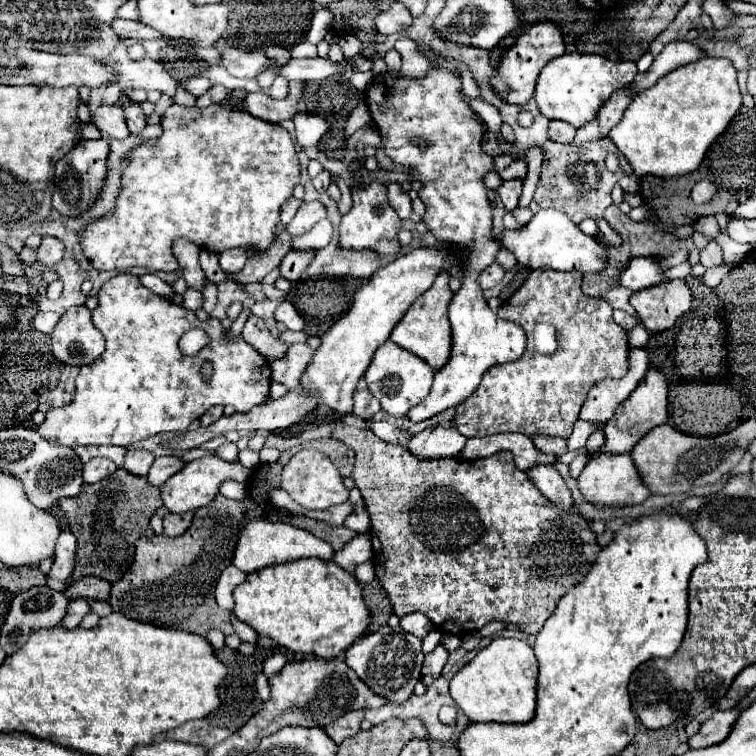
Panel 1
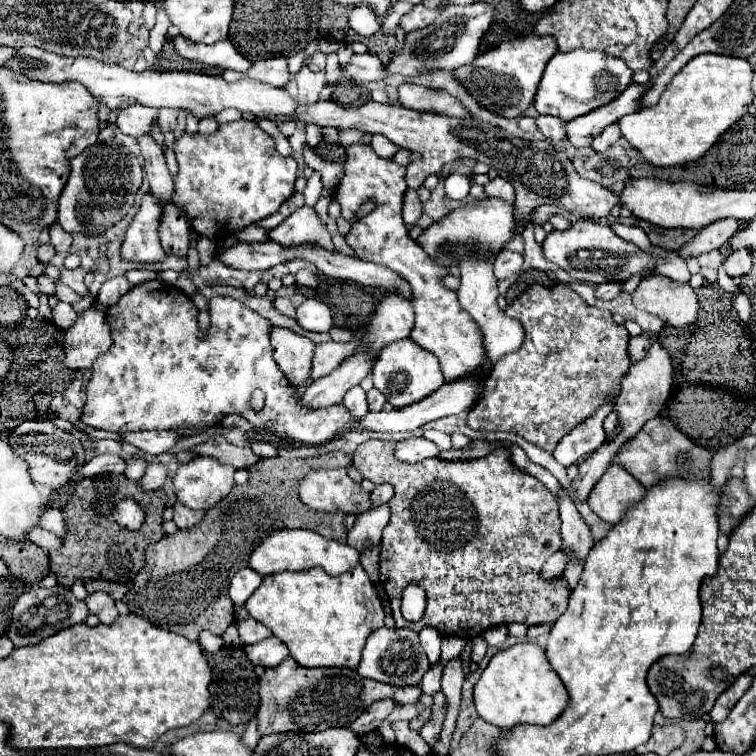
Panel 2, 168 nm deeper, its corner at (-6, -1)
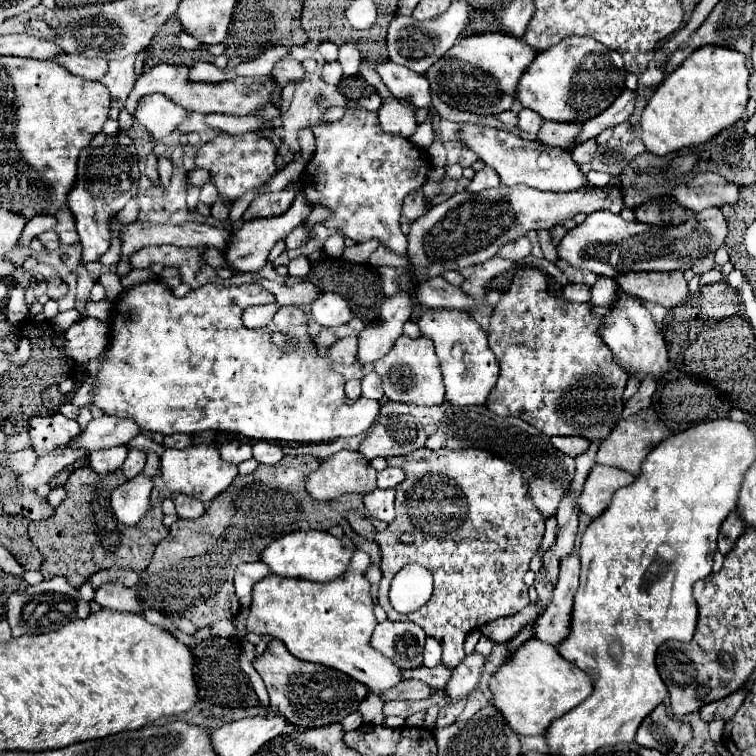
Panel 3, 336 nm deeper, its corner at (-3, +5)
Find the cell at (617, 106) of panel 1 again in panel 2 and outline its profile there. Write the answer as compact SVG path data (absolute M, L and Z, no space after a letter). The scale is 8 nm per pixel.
M613 123L611 127L605 127L595 139L593 139L593 149L597 151L597 153L603 153L611 143L615 143L617 139L621 137L621 131L619 131L619 125L617 123Z

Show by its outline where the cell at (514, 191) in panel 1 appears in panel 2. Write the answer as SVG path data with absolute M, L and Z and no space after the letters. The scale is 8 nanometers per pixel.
M497 177L493 181L489 181L485 185L485 193L487 197L495 197L495 199L503 199L507 203L513 203L515 201L515 191L513 191L513 185L509 181L505 181L503 177Z

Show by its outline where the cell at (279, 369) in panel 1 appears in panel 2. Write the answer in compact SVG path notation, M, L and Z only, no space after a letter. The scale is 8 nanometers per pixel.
M355 337L347 343L327 341L327 343L315 345L309 379L319 379L323 375L329 375L345 357L351 355L351 347L355 347Z

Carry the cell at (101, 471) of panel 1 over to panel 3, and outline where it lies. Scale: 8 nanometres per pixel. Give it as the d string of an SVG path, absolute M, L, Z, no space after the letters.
M120 445L120 447L110 447L110 449L102 449L102 451L96 451L96 453L90 453L88 455L88 461L90 461L90 467L96 471L96 473L112 473L116 469L122 467L124 459L126 459L126 453L128 453L128 447L126 445Z

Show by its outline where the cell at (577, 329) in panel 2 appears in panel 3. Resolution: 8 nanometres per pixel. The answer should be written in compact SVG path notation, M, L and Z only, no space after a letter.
M534 267L518 269L510 289L494 307L490 319L490 349L500 363L500 377L492 389L486 407L494 415L520 417L544 435L576 435L588 441L604 441L624 411L622 393L628 381L628 371L620 367L608 345L598 335L600 317L590 313L588 303L570 303L546 291L544 273Z

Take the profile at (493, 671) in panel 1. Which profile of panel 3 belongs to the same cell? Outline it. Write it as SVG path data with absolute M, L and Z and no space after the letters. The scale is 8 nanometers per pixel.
M538 639L526 641L514 657L506 663L490 681L492 703L502 711L504 719L518 735L544 735L550 723L576 705L580 705L592 693L592 677L580 667L566 661L556 647Z

